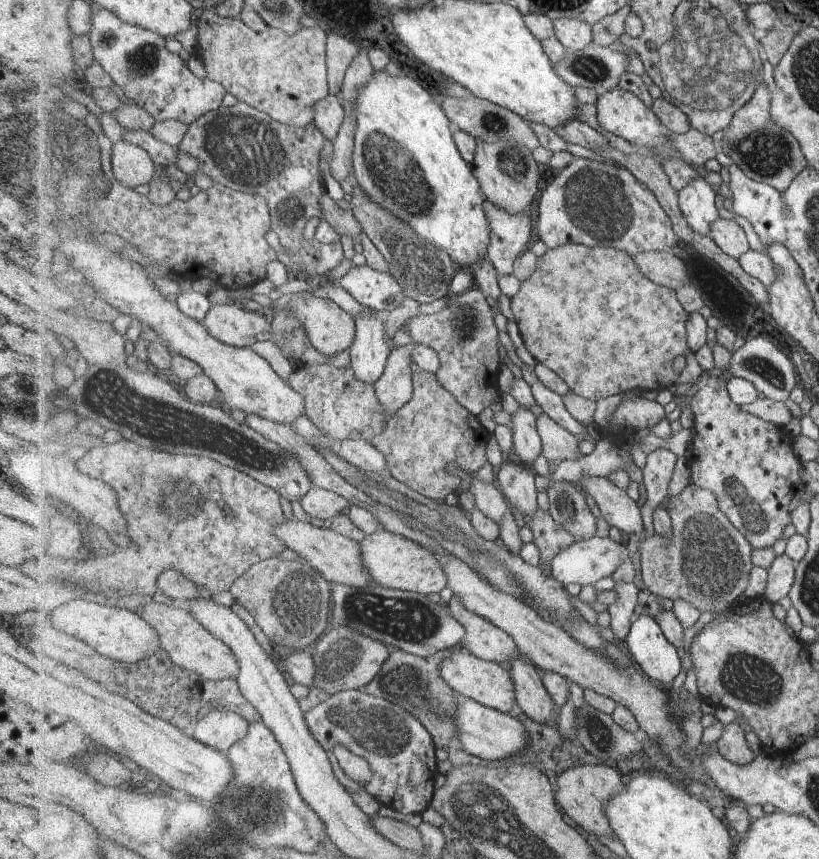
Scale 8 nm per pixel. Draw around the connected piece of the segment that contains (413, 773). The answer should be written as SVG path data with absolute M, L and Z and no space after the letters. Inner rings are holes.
M366 688L349 689L330 695L328 699L304 713L311 734L328 752L337 780L351 793L369 790L377 794L385 806L405 814L419 814L433 802L437 792L437 762L441 753L433 744L427 728L394 702L370 695ZM345 746L373 766L371 782L351 780L338 764L335 748Z

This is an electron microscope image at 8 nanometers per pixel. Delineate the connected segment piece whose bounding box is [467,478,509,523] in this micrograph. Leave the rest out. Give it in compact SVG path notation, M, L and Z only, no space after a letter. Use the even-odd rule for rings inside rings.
M470 478L469 492L473 492L478 509L495 522L501 522L509 511L509 504L505 502L505 495L493 486L493 482L483 482L477 478Z

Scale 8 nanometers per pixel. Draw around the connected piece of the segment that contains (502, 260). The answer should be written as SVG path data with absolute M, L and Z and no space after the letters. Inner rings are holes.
M488 199L484 209L491 235L487 258L497 268L499 276L513 274L515 260L528 250L529 242L533 242L533 222L529 211L509 214Z

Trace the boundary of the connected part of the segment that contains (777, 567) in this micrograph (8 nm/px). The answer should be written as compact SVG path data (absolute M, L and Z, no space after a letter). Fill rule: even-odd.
M783 552L773 562L773 566L769 570L769 582L764 593L771 603L777 603L785 597L789 597L789 593L793 590L796 577L796 563L794 560Z

